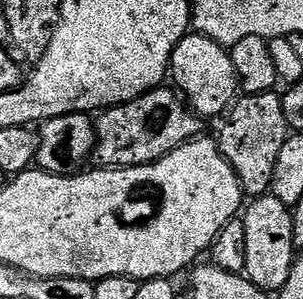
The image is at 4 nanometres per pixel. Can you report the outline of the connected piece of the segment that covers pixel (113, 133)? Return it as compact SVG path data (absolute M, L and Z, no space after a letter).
M158 87L125 105L114 105L96 118L97 148L95 157L102 166L126 169L163 159L175 147L202 136L202 118L172 88Z

